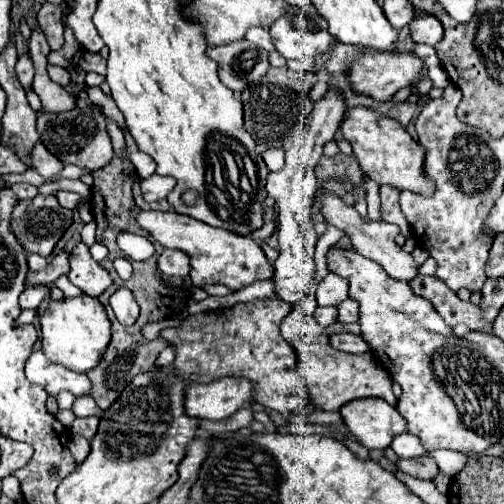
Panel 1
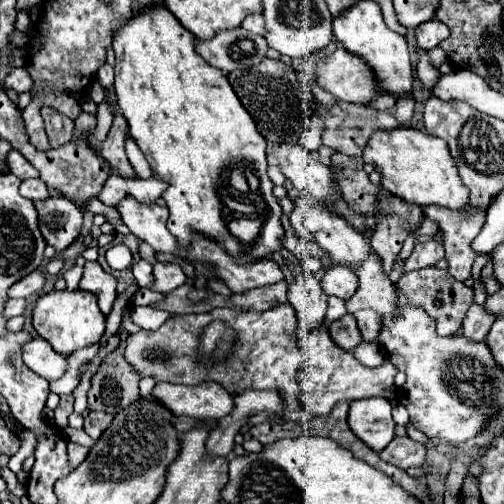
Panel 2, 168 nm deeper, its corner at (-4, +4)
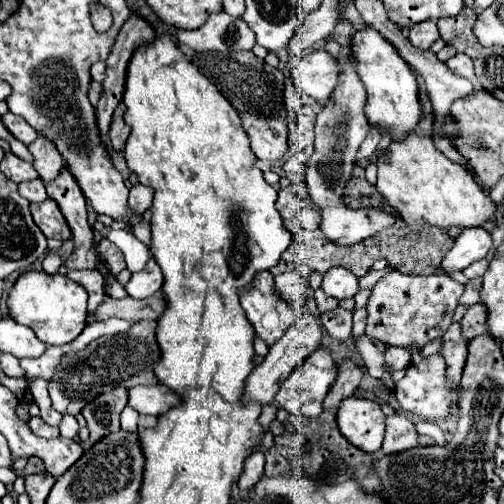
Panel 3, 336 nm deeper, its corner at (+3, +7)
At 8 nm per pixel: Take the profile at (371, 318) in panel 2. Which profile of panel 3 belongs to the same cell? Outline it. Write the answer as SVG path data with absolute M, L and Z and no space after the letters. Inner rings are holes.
M361 335L355 339L355 347L357 351L361 353L363 357L363 363L367 367L367 373L375 379L383 379L387 383L389 389L395 387L395 383L391 381L391 375L383 369L383 351L385 351L385 345L381 345L379 341L369 341L369 335Z

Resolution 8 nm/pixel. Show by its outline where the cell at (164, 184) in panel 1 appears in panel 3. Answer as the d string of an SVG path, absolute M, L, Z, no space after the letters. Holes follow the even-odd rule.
M141 183L131 185L131 191L129 191L129 205L131 205L135 211L145 213L145 209L151 207L151 201L153 201L153 189L151 189L151 187L141 185Z

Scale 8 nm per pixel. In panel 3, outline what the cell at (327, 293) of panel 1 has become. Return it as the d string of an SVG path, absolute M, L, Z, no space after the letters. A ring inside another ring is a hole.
M331 267L325 275L323 275L323 283L321 289L335 297L335 299L345 299L345 297L353 297L359 289L359 279L345 267Z

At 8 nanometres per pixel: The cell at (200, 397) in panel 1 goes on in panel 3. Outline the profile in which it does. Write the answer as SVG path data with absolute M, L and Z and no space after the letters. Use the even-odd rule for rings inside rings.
M137 385L129 389L129 407L145 415L163 415L171 407L177 407L183 401L179 393L165 385Z

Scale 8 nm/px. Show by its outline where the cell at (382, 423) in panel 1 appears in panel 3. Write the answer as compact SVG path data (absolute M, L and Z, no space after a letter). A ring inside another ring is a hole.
M349 397L337 411L337 425L343 437L355 447L377 453L385 433L385 413L375 399Z

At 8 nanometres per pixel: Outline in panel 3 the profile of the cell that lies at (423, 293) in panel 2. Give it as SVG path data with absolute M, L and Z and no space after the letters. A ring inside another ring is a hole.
M399 271L387 273L375 287L367 301L367 335L385 343L405 349L423 347L425 343L441 337L453 321L453 311L465 287L445 273L435 275L405 275Z

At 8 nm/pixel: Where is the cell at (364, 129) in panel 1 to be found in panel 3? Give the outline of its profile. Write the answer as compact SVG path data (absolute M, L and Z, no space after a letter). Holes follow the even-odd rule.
M409 133L405 141L393 141L391 147L379 155L375 187L413 231L419 231L423 223L441 229L451 225L481 227L493 219L495 213L495 203L479 189L471 173L433 147L431 137L417 133Z

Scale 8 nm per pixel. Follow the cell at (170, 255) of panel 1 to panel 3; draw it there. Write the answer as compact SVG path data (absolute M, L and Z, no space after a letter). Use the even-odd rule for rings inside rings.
M147 261L145 269L131 275L125 291L129 293L129 297L135 297L135 299L145 299L153 293L157 293L159 289L163 287L163 273L161 273L161 267L155 263L155 261Z

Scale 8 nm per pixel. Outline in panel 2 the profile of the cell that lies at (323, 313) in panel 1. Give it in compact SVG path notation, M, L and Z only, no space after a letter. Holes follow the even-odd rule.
M330 296L328 298L328 316L326 316L326 324L342 318L346 314L346 306L344 306L344 300L338 300L336 296Z

